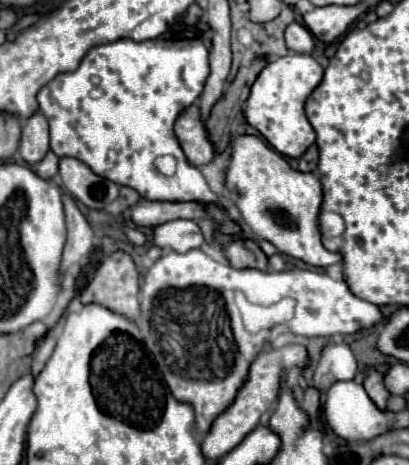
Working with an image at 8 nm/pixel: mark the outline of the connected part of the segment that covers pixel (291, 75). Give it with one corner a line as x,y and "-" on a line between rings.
286,54
266,64
250,90
244,110
248,124
252,124
270,142
270,146
288,158
300,158
316,140
316,132
306,118
304,104
322,82
322,76
324,68
310,54

